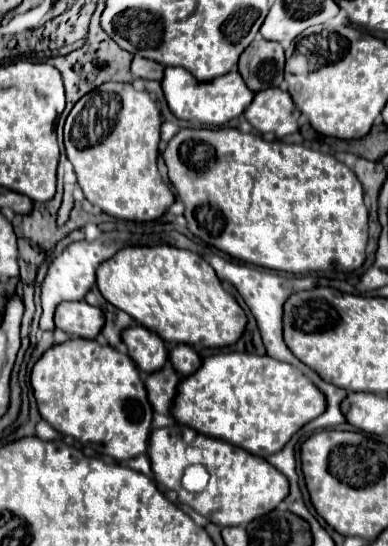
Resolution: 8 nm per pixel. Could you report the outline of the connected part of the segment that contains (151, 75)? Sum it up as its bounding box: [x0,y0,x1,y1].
[130,57,164,79]

